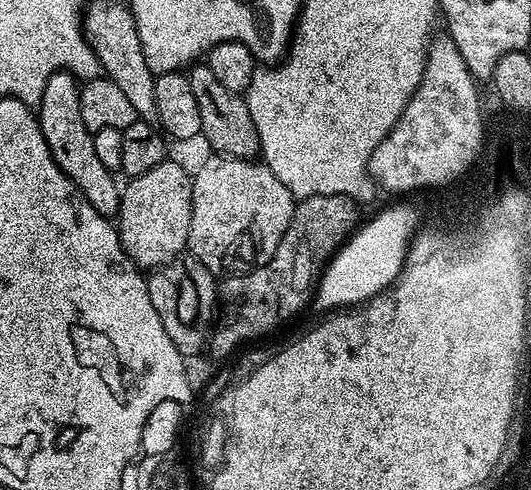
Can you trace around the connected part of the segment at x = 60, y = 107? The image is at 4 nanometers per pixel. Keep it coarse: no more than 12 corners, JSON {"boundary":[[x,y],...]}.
{"boundary":[[49,77],[37,108],[53,161],[108,217],[120,184],[81,121],[81,83]]}

